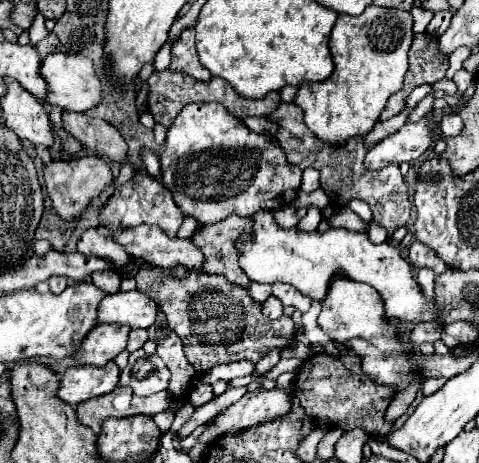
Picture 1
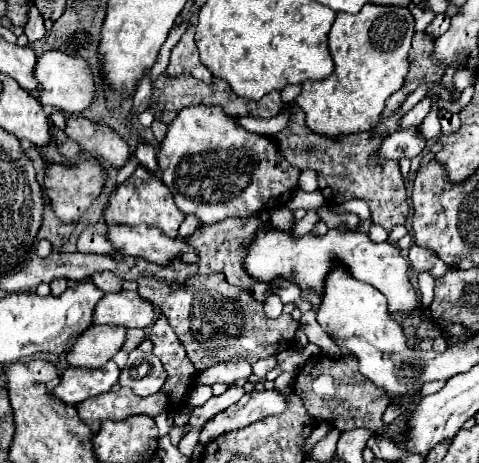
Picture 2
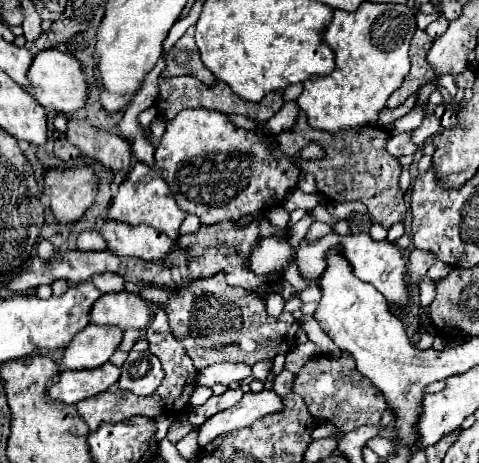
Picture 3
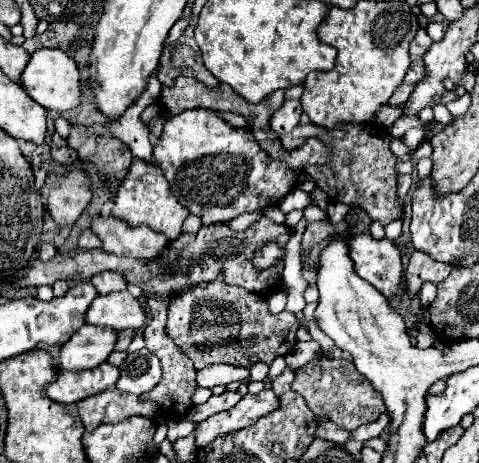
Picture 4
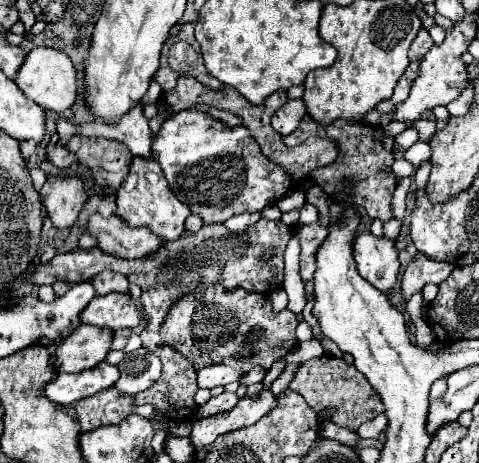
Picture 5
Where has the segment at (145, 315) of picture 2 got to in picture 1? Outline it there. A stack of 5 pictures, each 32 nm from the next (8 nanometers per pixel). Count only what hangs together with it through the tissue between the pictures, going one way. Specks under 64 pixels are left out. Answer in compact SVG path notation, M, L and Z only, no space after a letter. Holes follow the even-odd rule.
M138 290L106 294L98 308L98 324L128 324L130 328L150 328L156 322L158 304Z

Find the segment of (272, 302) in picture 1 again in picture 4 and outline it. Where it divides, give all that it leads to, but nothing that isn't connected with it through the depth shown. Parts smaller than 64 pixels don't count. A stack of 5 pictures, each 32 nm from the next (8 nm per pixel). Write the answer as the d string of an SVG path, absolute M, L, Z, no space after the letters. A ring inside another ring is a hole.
M274 292L274 294L270 294L268 304L270 304L270 312L274 312L274 314L282 312L284 306L286 306L286 294L284 294L284 292Z

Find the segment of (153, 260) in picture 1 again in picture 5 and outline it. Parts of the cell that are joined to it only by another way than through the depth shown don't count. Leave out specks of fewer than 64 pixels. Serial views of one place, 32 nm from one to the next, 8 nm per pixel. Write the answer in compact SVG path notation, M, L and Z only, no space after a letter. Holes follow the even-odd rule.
M92 214L86 232L98 240L98 248L116 258L142 258L162 244L162 240L148 228L130 228L120 216L108 218Z

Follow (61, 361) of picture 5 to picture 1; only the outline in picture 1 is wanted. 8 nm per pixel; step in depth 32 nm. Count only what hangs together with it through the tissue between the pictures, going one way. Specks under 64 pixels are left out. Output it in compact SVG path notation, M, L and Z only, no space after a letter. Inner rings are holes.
M98 324L80 342L80 350L76 350L76 356L72 358L74 364L76 366L104 366L126 348L128 332L130 332L128 326Z

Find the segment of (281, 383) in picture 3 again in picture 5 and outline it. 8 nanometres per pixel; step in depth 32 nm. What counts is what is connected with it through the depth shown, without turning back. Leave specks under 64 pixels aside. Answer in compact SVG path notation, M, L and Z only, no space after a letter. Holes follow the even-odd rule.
M286 364L286 368L284 368L284 372L272 382L272 386L270 386L270 390L274 392L274 396L278 396L280 392L284 392L286 388L288 388L288 380L292 380L292 374L296 372L296 368L298 368L298 364Z

